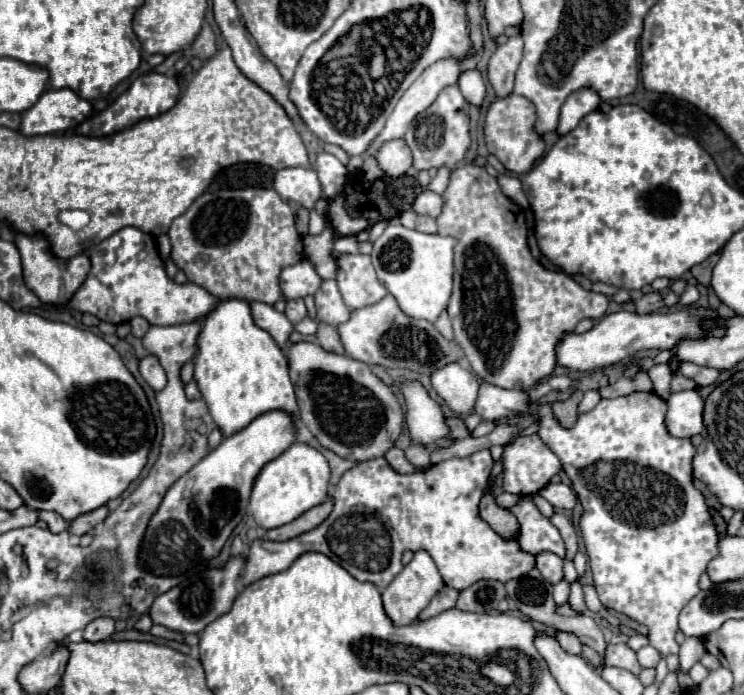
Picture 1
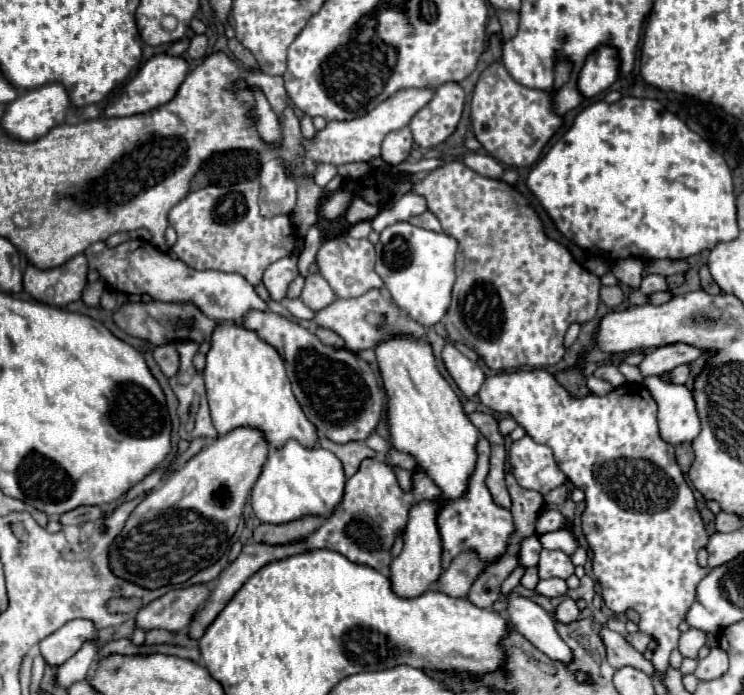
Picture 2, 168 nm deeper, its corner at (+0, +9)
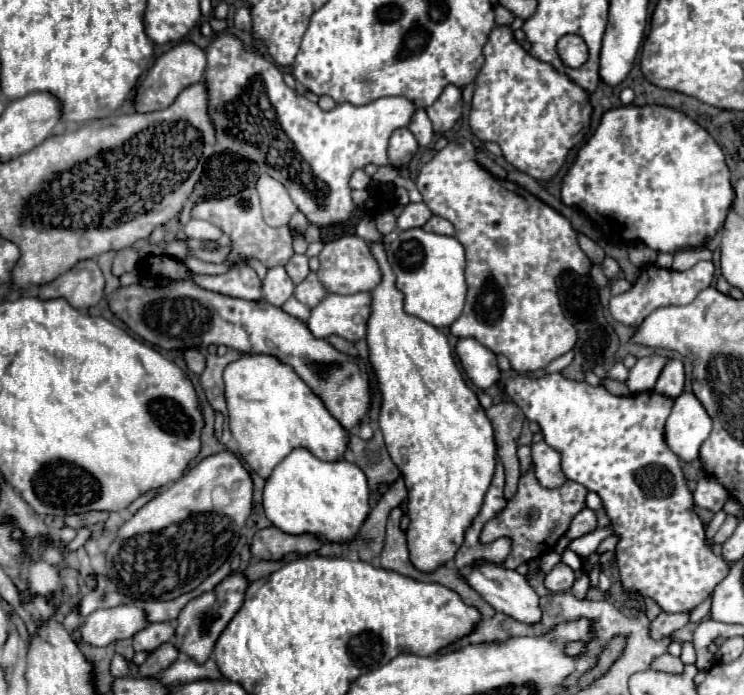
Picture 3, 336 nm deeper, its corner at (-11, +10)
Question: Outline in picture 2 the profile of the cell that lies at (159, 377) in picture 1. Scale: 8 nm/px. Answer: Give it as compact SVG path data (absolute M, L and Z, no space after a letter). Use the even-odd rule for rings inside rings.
M172 343L154 347L152 355L154 355L156 365L160 367L160 371L162 371L166 377L174 377L174 375L176 375L176 371L178 371L178 353L176 353L176 349L174 349Z

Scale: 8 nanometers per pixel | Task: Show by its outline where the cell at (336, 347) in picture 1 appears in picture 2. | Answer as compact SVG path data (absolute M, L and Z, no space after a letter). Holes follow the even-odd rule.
M316 327L316 337L324 343L324 345L330 345L330 347L336 347L336 349L342 349L344 347L344 341L340 339L340 335L336 335L334 331L328 331L326 327Z

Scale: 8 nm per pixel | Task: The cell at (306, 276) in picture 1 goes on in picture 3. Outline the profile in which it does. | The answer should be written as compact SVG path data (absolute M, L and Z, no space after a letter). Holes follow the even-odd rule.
M269 268L267 276L263 278L263 300L273 306L283 306L293 296L295 284L287 276L285 268Z

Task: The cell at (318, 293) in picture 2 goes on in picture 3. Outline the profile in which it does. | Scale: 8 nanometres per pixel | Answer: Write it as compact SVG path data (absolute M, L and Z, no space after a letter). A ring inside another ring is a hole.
M309 272L309 276L301 284L295 286L295 298L309 308L317 306L319 300L323 300L325 296L327 296L327 290L323 288L315 272Z

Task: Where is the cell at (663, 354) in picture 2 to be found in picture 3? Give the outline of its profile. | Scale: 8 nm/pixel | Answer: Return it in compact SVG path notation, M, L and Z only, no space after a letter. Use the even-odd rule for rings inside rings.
M659 354L639 358L637 364L629 370L629 376L625 380L627 388L631 390L631 394L641 394L641 392L651 390L655 386L655 382L657 382L659 372L665 366L665 362L667 362L667 358L663 358Z

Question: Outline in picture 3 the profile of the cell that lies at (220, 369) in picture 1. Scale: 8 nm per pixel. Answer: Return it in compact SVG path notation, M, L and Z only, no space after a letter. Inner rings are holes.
M247 354L225 368L225 398L229 408L231 434L237 440L243 460L267 480L273 468L295 448L307 448L319 460L343 458L349 432L329 414L323 400L275 356Z

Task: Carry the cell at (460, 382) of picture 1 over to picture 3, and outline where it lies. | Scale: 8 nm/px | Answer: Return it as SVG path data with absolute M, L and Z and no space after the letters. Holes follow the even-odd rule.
M459 338L455 350L463 364L463 370L477 388L487 390L499 382L501 370L497 366L497 356L491 350L487 350L479 340Z

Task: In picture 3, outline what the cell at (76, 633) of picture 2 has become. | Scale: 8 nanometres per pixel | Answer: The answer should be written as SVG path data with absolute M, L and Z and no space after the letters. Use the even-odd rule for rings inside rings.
M127 602L107 610L95 610L83 620L81 634L91 646L107 646L111 642L135 636L147 624L147 612L141 606Z

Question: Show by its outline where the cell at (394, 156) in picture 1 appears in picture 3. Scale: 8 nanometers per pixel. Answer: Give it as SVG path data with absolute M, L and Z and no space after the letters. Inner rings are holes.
M399 128L389 138L389 164L395 168L403 168L409 164L413 154L417 152L417 140L409 132L409 128Z

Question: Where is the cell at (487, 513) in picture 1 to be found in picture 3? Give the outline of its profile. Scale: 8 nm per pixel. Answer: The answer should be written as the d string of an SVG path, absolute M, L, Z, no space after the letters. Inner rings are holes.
M499 402L487 408L487 418L495 430L497 454L505 468L505 498L509 500L517 490L517 480L521 476L517 458L517 438L525 420L523 410L513 402Z

